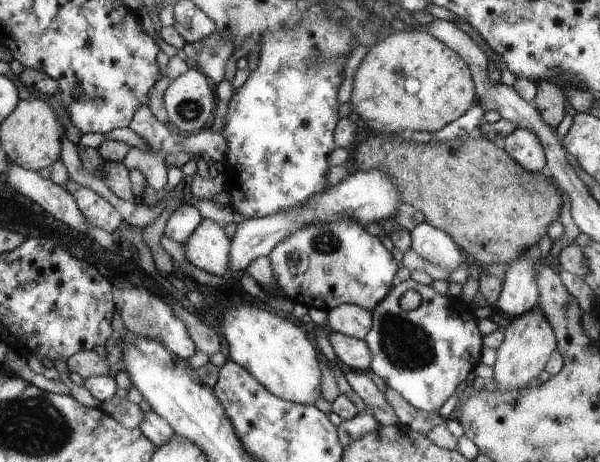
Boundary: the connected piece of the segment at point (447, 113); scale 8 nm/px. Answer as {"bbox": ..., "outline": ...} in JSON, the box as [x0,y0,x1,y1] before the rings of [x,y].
{"bbox":[349,26,477,136],"outline":[[[398,26],[395,34],[389,34],[371,47],[356,68],[349,102],[354,113],[362,117],[370,130],[397,136],[413,131],[439,132],[454,120],[467,115],[477,104],[477,98],[474,74],[464,57],[420,27]]]}

